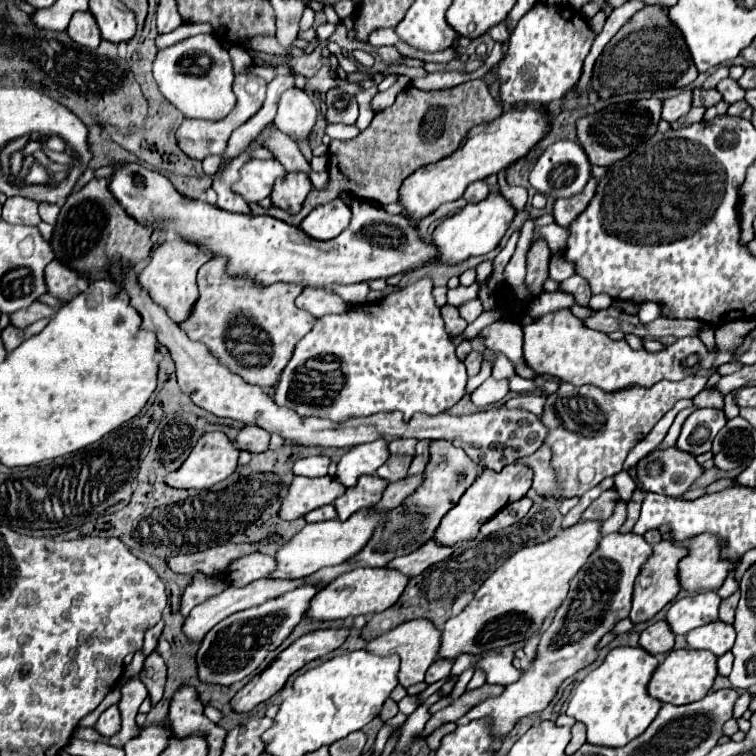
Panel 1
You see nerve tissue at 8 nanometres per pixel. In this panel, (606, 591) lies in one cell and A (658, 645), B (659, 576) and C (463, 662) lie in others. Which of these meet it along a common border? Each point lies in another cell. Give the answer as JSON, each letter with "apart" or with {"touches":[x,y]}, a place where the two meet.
{"A":"apart","B":{"touches":[637,579]},"C":{"touches":[517,680]}}

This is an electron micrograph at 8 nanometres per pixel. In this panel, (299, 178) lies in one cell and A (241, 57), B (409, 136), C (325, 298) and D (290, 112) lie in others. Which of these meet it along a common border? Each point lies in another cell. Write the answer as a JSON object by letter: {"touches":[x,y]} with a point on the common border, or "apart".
{"A":"apart","B":{"touches":[295,212]},"C":"apart","D":"apart"}

